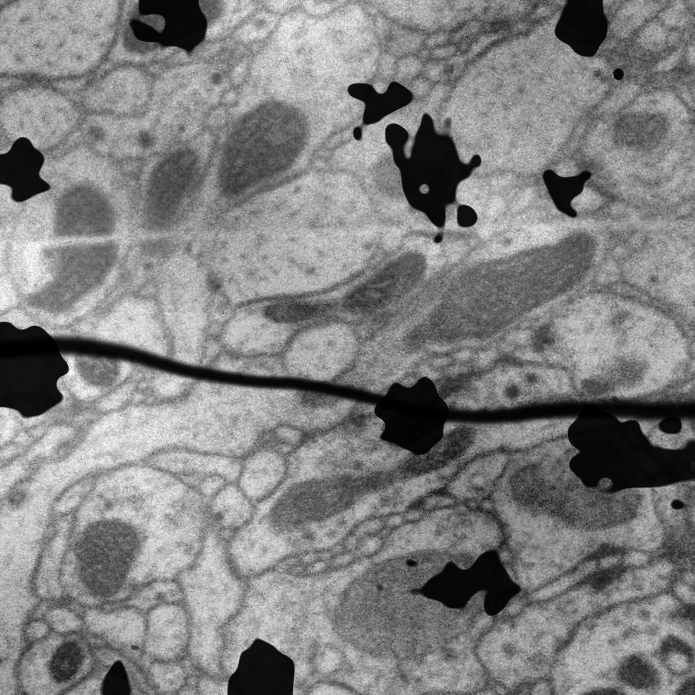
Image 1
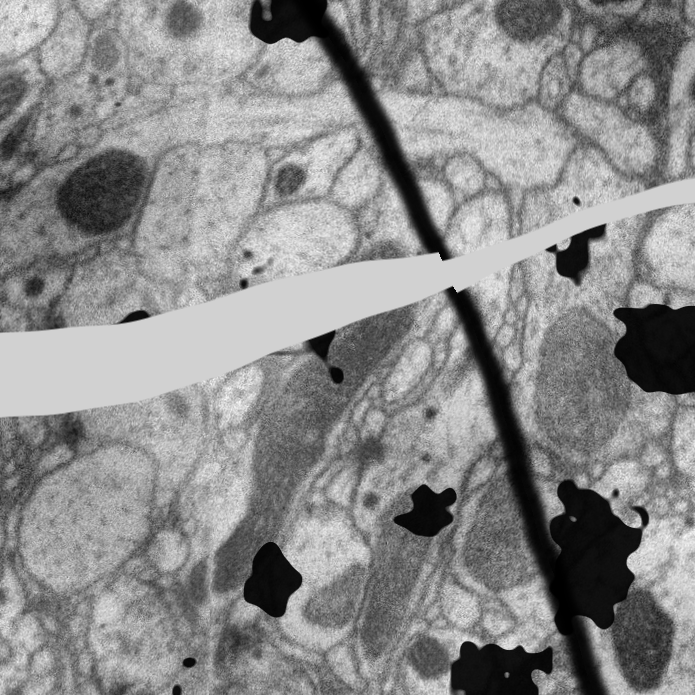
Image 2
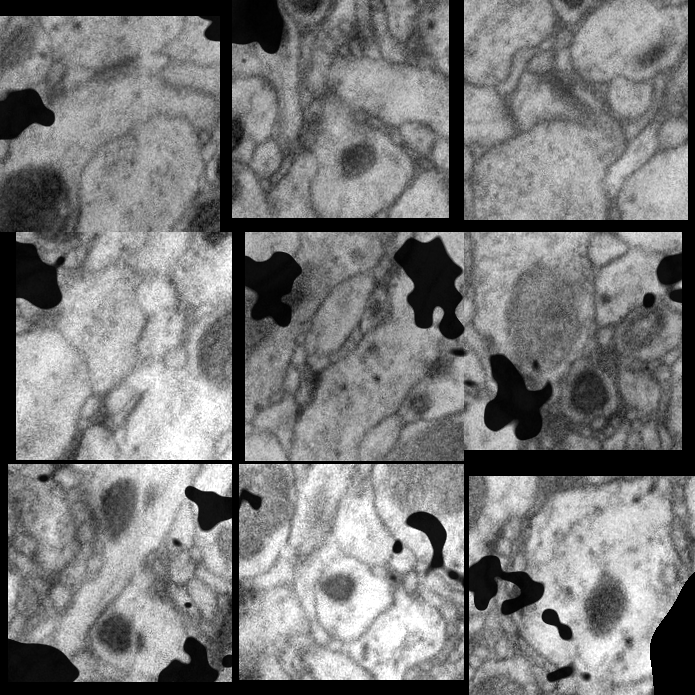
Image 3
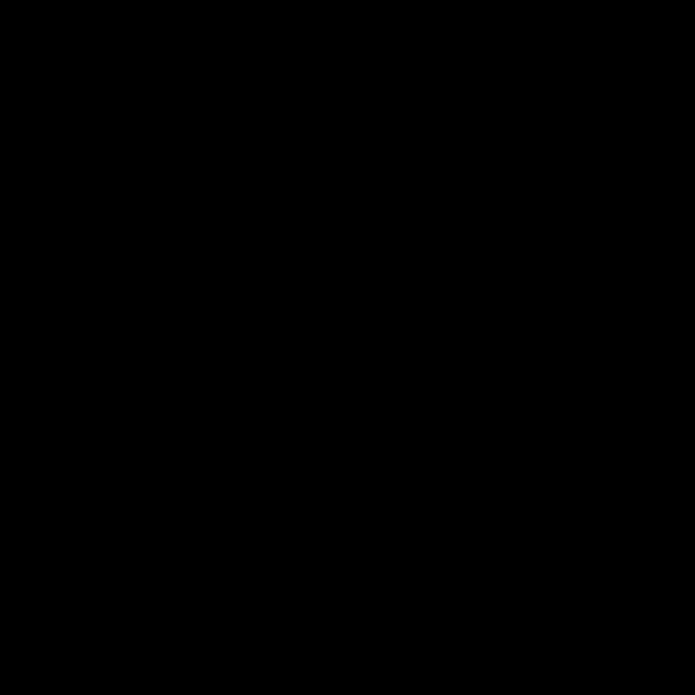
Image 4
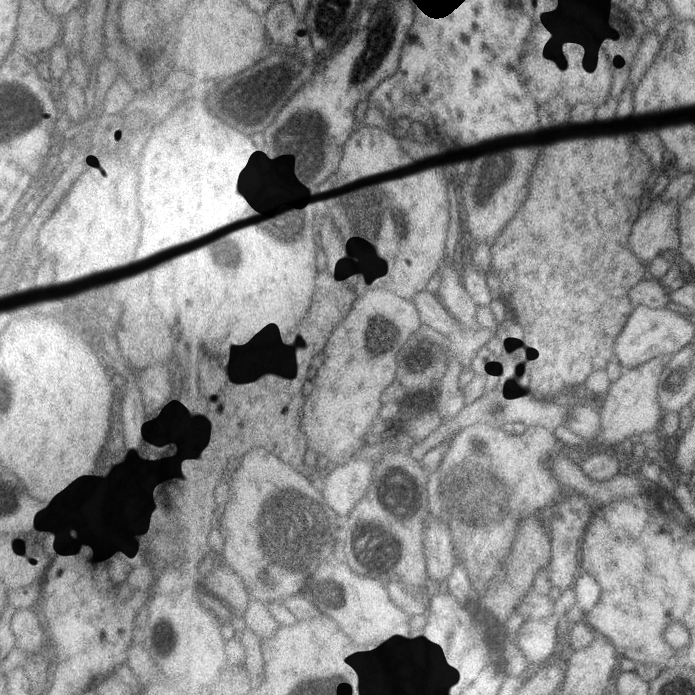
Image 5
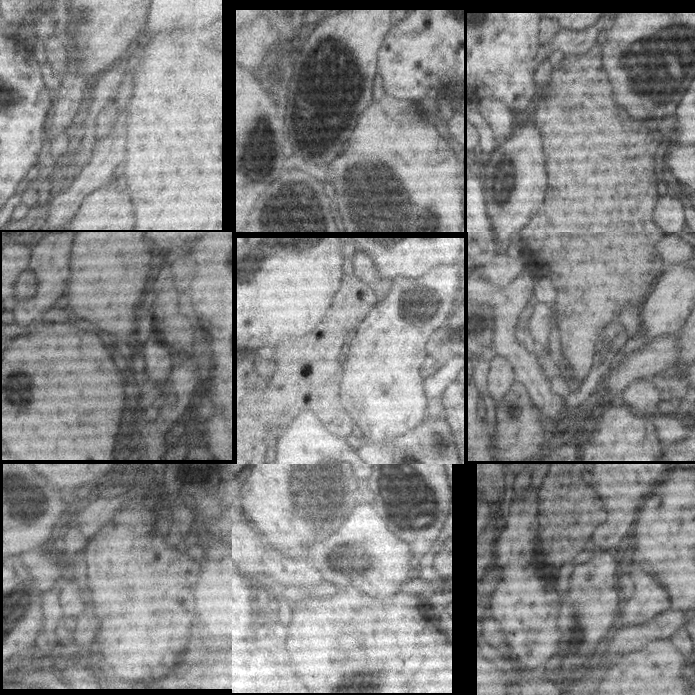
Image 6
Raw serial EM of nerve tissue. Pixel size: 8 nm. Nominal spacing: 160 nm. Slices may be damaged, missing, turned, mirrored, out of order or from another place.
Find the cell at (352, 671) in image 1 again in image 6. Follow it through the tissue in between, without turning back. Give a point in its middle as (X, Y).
(594, 232)

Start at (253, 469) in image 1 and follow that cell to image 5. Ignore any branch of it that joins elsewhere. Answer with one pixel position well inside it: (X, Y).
(390, 203)

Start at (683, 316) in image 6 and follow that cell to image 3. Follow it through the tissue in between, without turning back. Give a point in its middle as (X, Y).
(633, 280)

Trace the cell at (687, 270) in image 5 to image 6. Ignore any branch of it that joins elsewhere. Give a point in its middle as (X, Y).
(671, 214)

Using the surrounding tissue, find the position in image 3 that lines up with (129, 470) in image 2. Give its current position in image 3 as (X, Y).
(75, 369)

